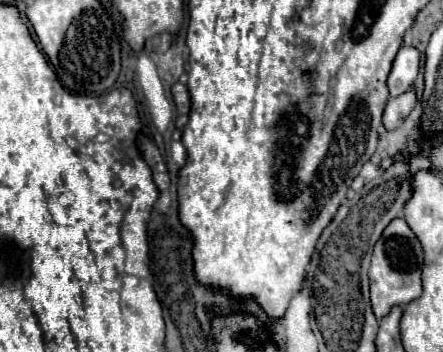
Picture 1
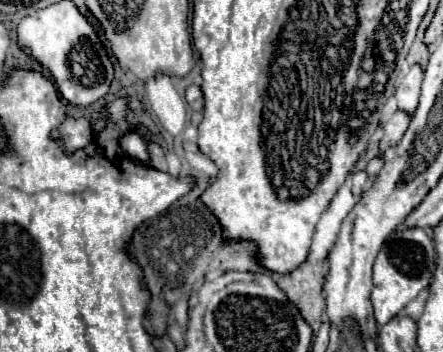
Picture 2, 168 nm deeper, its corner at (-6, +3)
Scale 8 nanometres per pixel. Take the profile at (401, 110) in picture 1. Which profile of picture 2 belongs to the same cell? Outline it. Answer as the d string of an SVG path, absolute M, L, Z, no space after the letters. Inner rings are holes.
M399 110L387 118L387 122L383 124L383 138L379 142L379 156L385 156L391 148L395 148L399 144L409 122L411 122L411 118Z

